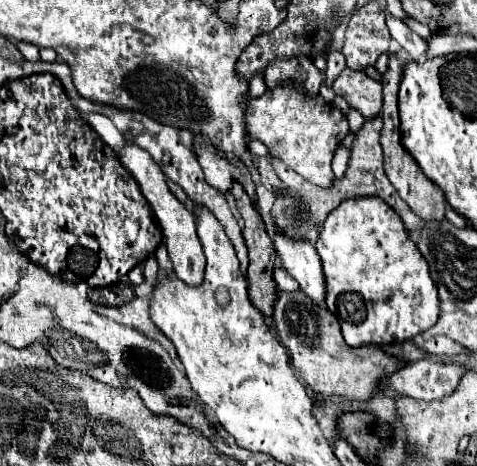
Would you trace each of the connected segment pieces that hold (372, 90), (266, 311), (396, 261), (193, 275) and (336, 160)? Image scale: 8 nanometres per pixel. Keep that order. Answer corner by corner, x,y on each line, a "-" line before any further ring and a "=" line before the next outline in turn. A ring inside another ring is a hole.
345,68
333,82
335,94
343,96
347,104
359,110
365,118
375,118
381,112
383,92
381,84
369,78
365,72
=
235,182
231,186
231,194
235,198
237,210
243,218
243,240
245,246
249,250
249,268
247,268
247,282
249,282
249,298
251,302
257,306
257,310
261,310
263,316
271,316
273,310
273,302
275,302
275,282
273,282
273,266
275,266
275,248
273,248
273,240
267,234
265,222
261,218
259,208
255,206
255,202
247,196
247,192
243,190
243,186
239,186
239,182
-
255,212
259,212
259,218
255,218
=
375,196
341,202
321,226
315,248
323,262
323,274
327,284
327,308
337,316
347,344
381,346
387,342
403,342
429,330
437,322
439,298
435,284
429,276
429,266
425,258
419,254
419,248
409,238
401,218
387,202
=
125,142
125,146
119,150
117,156
119,156
119,162
123,164
123,168
137,180
143,196
147,198
147,202
151,204
151,208
159,220
159,226
161,226
161,232
165,238
165,246
169,250
169,258
173,262
175,276
179,276
183,282
187,282
191,286
197,286
203,280
205,256
203,256
203,248
201,248
201,242
195,232
193,214
169,192
165,174
159,170
159,164
153,162
153,158
151,158
151,154
147,154
147,150
143,150
135,144
131,146
131,142
=
338,148
332,160
332,170
336,178
341,178
347,169
350,151
347,148

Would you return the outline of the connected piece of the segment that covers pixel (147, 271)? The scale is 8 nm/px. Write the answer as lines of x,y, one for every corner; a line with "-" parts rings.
149,256
143,264
143,276
145,276
145,282
149,286
153,286
157,282
157,272
159,272
159,264
157,264
157,258
155,256

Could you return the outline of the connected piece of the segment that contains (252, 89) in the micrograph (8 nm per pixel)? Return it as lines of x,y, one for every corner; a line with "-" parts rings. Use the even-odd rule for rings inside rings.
253,78
249,82
249,92
247,92
247,100
255,100
255,98
261,98
265,94
265,82
263,78

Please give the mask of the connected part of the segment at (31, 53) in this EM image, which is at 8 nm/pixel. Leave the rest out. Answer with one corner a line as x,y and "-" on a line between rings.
19,42
17,48
21,50
21,54
25,56
25,60
29,62
37,62
39,60
39,48
35,44
27,44
27,42

